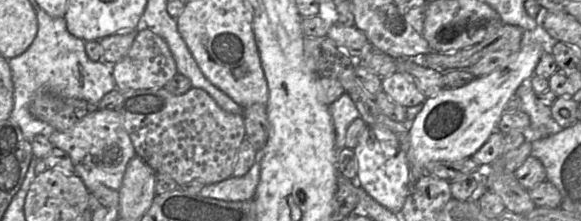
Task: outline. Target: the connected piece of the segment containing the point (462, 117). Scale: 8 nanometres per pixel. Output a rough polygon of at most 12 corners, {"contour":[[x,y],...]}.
{"contour":[[555,40],[428,97],[409,123],[410,160],[472,157]]}

